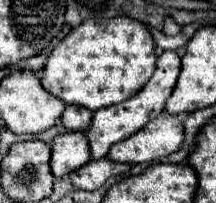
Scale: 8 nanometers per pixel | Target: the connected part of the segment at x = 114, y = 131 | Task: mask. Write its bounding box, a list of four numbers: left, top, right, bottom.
[86,51,180,159]

